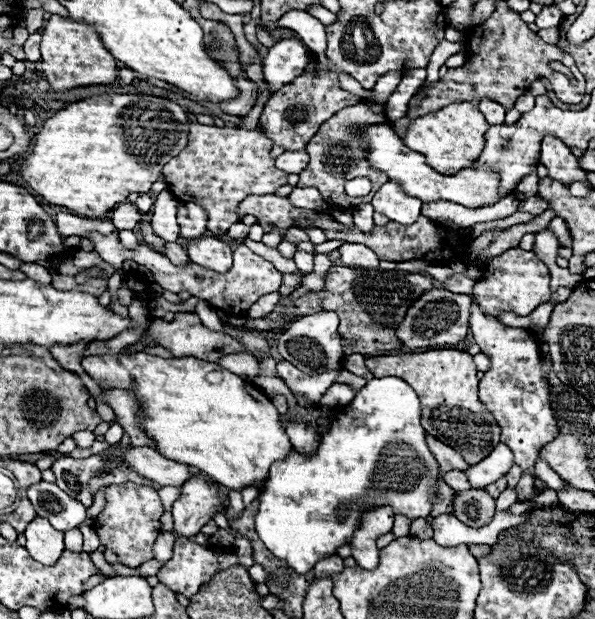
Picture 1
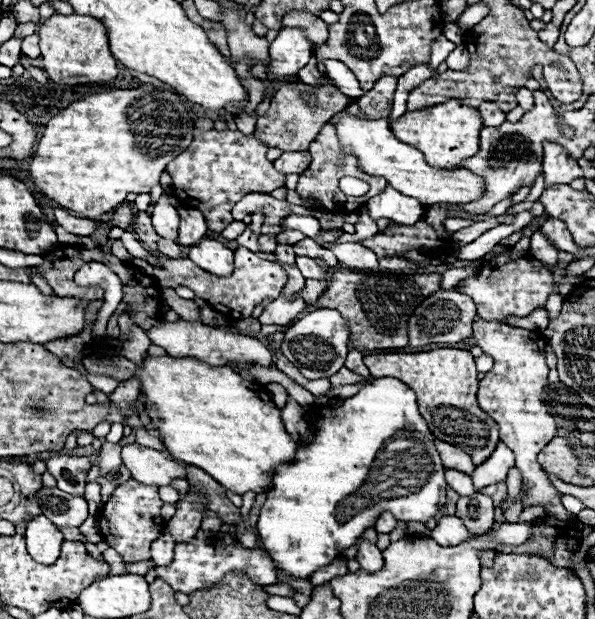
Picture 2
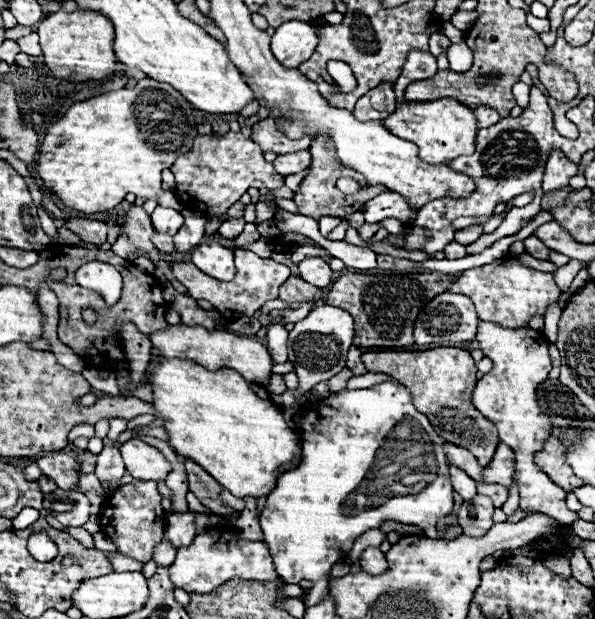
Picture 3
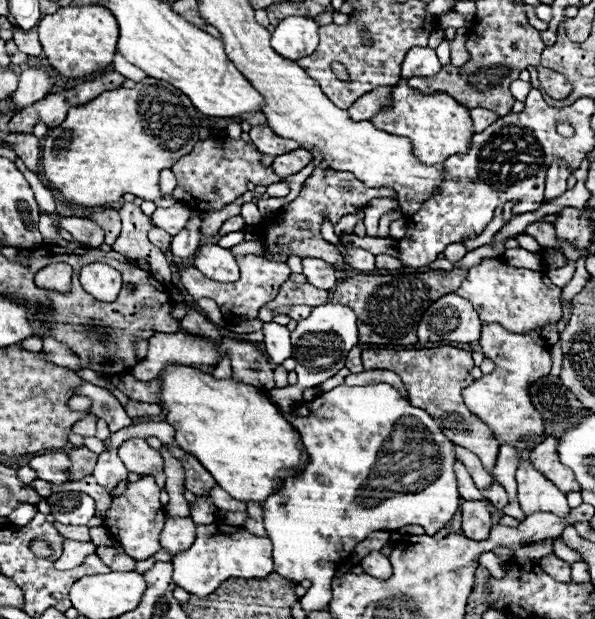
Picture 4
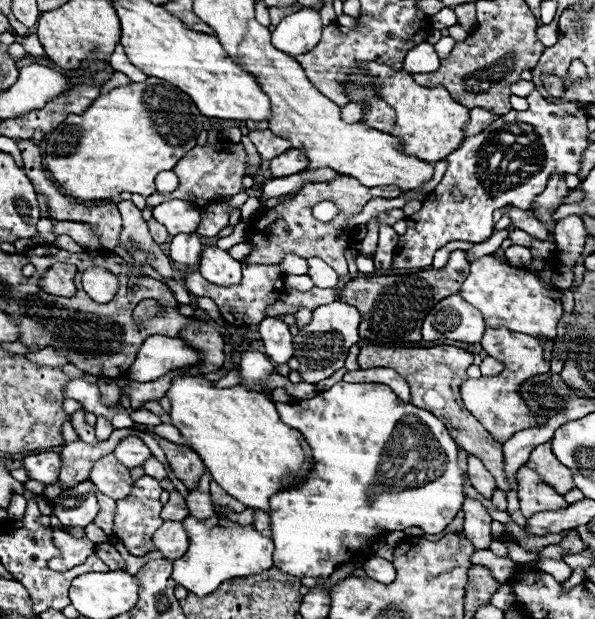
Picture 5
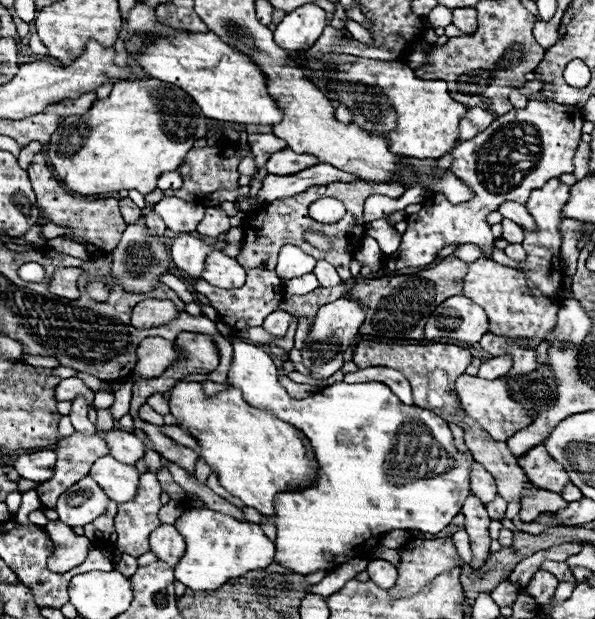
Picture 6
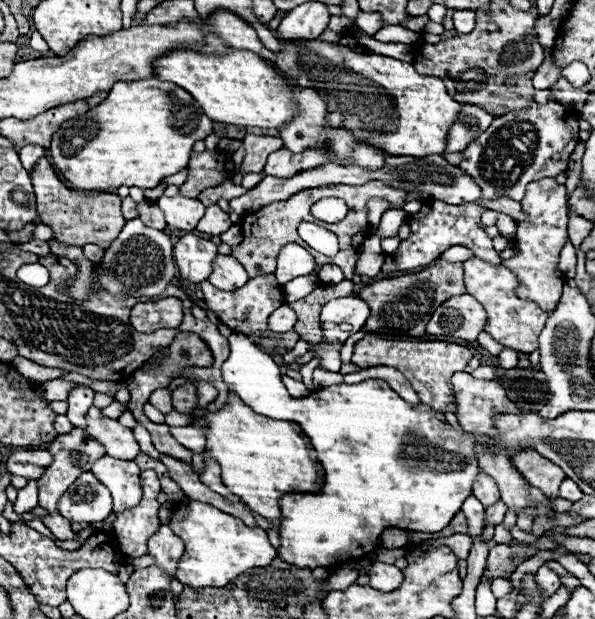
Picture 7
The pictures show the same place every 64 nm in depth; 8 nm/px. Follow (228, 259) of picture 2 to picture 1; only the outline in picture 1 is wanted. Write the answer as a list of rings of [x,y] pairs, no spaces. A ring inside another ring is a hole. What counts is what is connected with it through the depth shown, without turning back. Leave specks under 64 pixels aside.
[[[204,236],[202,240],[190,240],[186,250],[190,260],[200,264],[202,268],[214,272],[228,272],[232,266],[232,250],[226,242],[218,238]]]

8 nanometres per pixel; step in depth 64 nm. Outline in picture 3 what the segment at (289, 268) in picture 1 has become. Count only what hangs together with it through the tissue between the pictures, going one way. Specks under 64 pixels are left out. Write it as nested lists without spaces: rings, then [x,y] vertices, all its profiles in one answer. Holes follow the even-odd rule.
[[[294,274],[286,280],[286,284],[282,284],[280,294],[278,294],[278,298],[288,304],[292,304],[292,302],[318,302],[318,300],[322,300],[322,296],[324,296],[324,292],[320,288],[304,282],[302,278],[298,278]]]

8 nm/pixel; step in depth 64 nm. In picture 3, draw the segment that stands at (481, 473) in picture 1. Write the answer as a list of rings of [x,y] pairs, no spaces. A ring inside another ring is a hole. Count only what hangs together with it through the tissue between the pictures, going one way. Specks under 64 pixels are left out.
[[[498,444],[494,460],[490,462],[490,466],[484,468],[484,482],[502,484],[502,486],[510,488],[512,474],[514,474],[514,452],[506,444]]]

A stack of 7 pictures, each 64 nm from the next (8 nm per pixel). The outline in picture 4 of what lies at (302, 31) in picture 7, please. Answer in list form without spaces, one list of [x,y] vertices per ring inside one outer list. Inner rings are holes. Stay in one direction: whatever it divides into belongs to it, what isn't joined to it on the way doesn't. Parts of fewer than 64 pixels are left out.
[[[288,16],[272,32],[272,48],[288,60],[310,56],[318,48],[318,28],[310,16]]]

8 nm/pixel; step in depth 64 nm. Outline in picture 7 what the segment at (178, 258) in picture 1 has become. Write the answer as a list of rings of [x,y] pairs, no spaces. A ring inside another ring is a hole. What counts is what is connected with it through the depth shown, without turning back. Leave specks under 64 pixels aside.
[[[142,200],[136,204],[138,210],[138,218],[150,226],[150,228],[166,228],[166,220],[164,220],[164,212],[158,208],[158,204],[150,202],[150,200]]]

